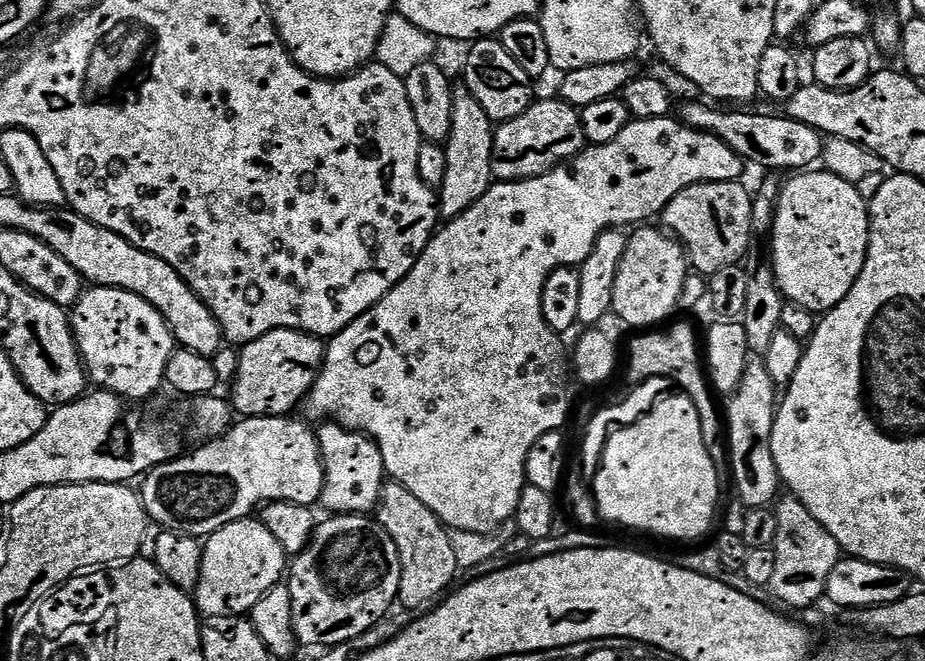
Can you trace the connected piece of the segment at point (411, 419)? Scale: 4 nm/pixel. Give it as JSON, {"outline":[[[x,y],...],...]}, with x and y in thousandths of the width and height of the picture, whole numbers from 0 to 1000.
{"outline":[[[726,175],[706,182],[684,180],[664,209],[654,218],[642,218],[623,231],[601,254],[596,254],[585,266],[574,266],[571,272],[543,272],[534,275],[503,321],[488,328],[484,339],[475,346],[463,365],[453,390],[448,396],[443,415],[423,436],[405,463],[396,469],[378,493],[374,493],[354,516],[350,528],[350,552],[339,578],[339,584],[326,607],[328,622],[333,622],[332,634],[341,638],[359,637],[372,643],[377,651],[388,651],[406,667],[413,687],[415,713],[427,731],[439,735],[452,759],[461,759],[465,772],[485,800],[508,802],[509,805],[534,805],[558,779],[560,753],[569,735],[566,707],[573,675],[586,663],[586,657],[609,649],[614,635],[618,611],[614,607],[614,569],[616,575],[616,533],[610,528],[606,504],[592,492],[586,475],[586,439],[590,421],[600,405],[616,405],[630,399],[631,392],[642,378],[646,360],[658,348],[670,348],[674,339],[691,340],[701,336],[704,327],[712,328],[718,313],[725,306],[729,293],[751,278],[763,275],[789,275],[803,268],[806,245],[785,215],[766,200],[757,200]]]}

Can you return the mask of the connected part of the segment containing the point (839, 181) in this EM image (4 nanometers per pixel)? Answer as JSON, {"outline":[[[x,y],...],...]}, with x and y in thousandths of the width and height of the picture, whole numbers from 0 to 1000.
{"outline":[[[869,257],[853,272],[856,274],[844,283],[843,303],[839,309],[839,328],[832,359],[832,398],[849,455],[890,475],[904,466],[906,457],[910,457],[915,445],[919,445],[923,427],[934,405],[938,389],[938,357],[943,351],[943,336],[938,324],[939,304],[929,290],[931,286],[924,277],[894,257]]]}

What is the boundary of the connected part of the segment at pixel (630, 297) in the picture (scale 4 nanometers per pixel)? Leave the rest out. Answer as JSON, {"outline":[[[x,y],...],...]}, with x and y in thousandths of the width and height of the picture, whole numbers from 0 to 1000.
{"outline":[[[705,342],[689,343],[684,349],[689,351],[679,357],[679,371],[664,421],[662,472],[688,496],[683,499],[701,499],[717,492],[723,483],[721,478],[732,470],[737,433],[746,416],[746,395],[739,371],[721,349],[701,343]]]}

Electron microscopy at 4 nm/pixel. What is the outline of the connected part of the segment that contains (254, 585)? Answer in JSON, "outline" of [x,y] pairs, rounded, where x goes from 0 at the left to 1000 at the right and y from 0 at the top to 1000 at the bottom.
{"outline":[[[280,784],[249,790],[224,812],[219,826],[216,877],[210,891],[212,923],[217,933],[264,932],[271,927],[275,915],[304,882],[308,870],[307,828],[301,814],[296,814],[296,808],[292,808],[292,802],[288,802],[285,788]]]}

